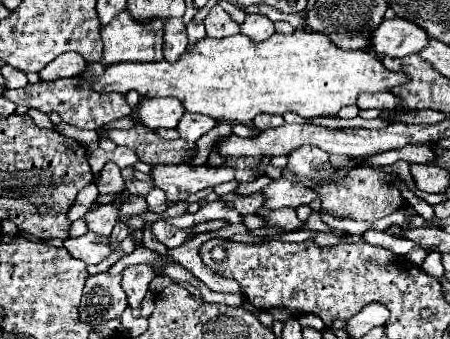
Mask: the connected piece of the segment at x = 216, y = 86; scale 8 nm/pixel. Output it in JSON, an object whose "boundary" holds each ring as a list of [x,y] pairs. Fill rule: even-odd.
{"boundary":[[[296,30],[294,34],[272,34],[268,40],[254,42],[244,34],[236,34],[230,38],[214,40],[204,36],[196,44],[190,44],[186,54],[180,56],[178,62],[170,64],[168,60],[160,62],[120,62],[104,68],[102,76],[94,76],[90,70],[84,70],[84,80],[90,82],[94,92],[118,92],[128,94],[136,90],[146,98],[162,98],[174,96],[182,102],[186,112],[206,114],[226,122],[250,122],[256,114],[284,114],[296,112],[302,118],[316,118],[322,114],[334,116],[342,106],[356,104],[360,92],[380,92],[390,90],[406,82],[402,74],[390,72],[382,66],[382,62],[368,52],[344,52],[338,50],[324,34],[310,34],[306,30]]]}

